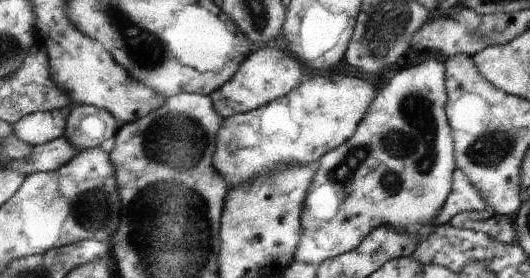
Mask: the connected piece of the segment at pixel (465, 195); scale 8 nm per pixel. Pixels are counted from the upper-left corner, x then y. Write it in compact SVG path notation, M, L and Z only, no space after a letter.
M459 168L454 173L454 183L452 184L451 194L444 200L444 207L434 220L434 226L447 224L455 214L462 211L484 210L486 201L471 181L462 174Z

